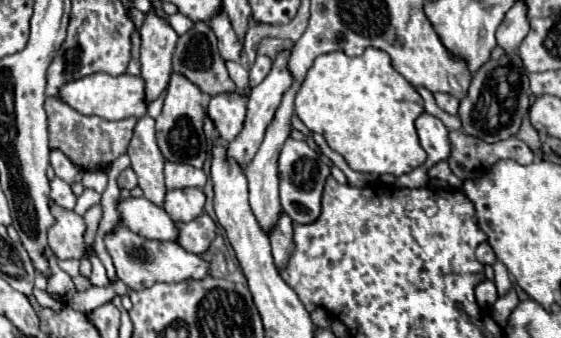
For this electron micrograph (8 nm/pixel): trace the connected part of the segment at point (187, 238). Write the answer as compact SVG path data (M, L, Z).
M202 214L200 218L186 224L178 224L178 228L180 228L178 244L192 254L204 254L218 236L216 222L208 214Z

